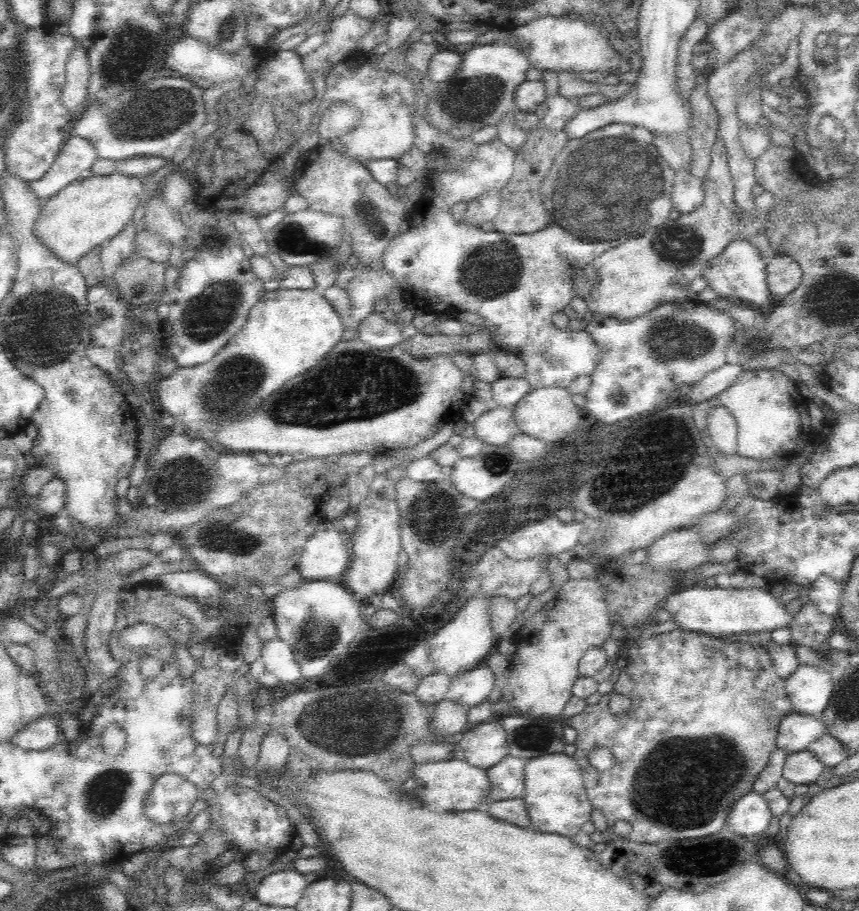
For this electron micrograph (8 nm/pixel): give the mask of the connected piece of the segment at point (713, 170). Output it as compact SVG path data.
M720 134L711 150L711 164L703 178L703 189L703 204L695 212L672 220L672 226L668 222L650 228L640 238L630 238L626 244L602 252L594 262L574 271L572 290L575 296L584 298L590 312L625 321L649 313L663 302L680 304L688 300L686 294L690 284L701 276L706 263L720 254L729 242L741 238L741 218L734 203L734 181Z

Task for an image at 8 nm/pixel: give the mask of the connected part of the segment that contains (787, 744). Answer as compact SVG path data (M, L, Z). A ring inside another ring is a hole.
M790 712L778 722L776 746L787 753L800 752L826 732L819 717Z

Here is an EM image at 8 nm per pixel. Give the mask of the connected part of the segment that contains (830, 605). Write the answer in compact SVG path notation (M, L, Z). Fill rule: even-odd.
M822 576L807 587L806 595L810 602L826 616L834 617L839 614L840 599L843 587L830 577Z

